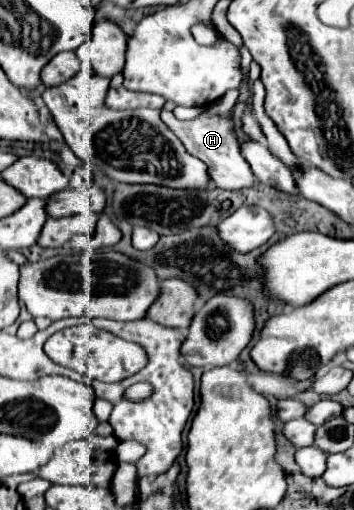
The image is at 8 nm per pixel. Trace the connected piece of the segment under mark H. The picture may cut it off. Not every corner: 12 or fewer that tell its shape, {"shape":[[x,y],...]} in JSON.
{"shape":[[229,89],[197,119],[161,109],[193,157],[209,167],[215,187],[239,191],[257,183],[241,155]]}

